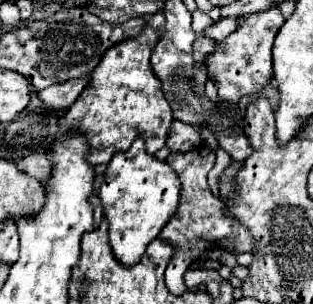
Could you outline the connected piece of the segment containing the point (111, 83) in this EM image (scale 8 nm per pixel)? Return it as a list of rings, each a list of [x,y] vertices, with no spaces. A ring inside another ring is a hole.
[[[145,27],[143,35],[111,47],[91,73],[91,83],[65,111],[65,129],[81,133],[89,141],[91,151],[87,153],[87,161],[91,165],[107,163],[113,153],[127,151],[137,137],[145,141],[147,153],[151,155],[165,145],[173,117],[171,107],[161,93],[161,83],[149,63],[151,47],[155,47],[157,41],[157,33],[151,27]]]

